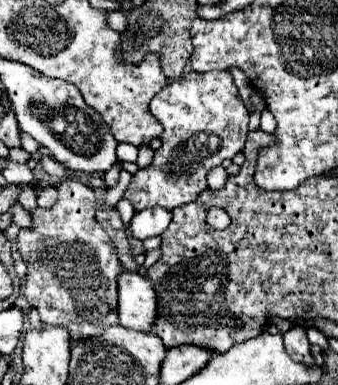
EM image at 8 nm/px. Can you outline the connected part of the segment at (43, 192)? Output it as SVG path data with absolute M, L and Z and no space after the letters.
M45 187L45 189L39 189L39 195L37 195L37 205L39 207L51 207L51 203L55 203L55 187Z

